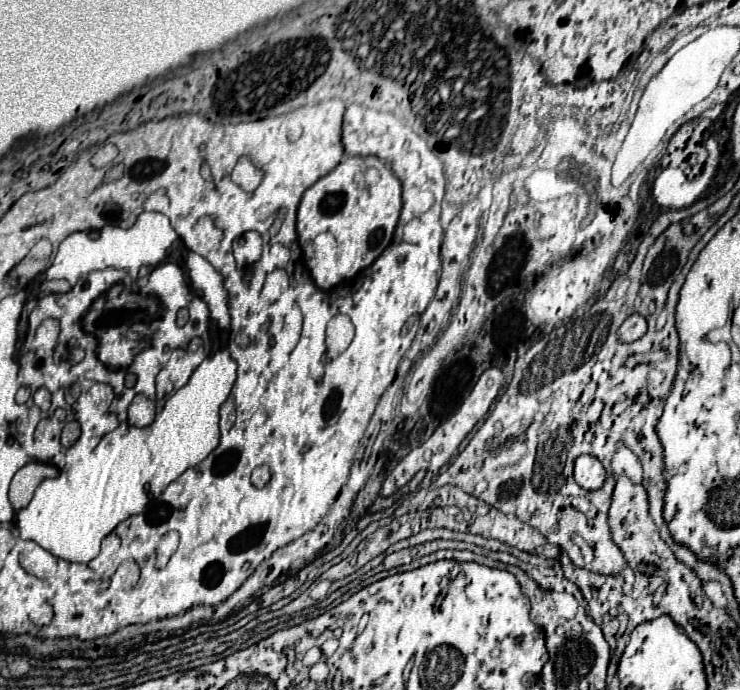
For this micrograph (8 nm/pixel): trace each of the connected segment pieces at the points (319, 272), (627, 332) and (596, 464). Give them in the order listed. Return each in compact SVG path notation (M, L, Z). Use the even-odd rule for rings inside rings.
M349 156L327 176L319 178L311 188L305 190L303 200L297 210L297 236L303 248L305 264L321 290L337 286L343 278L355 276L365 266L371 266L379 254L389 246L399 212L402 209L402 186L397 176L375 156ZM375 170L375 180L369 180L369 172Z
M631 314L623 324L621 324L621 328L619 328L619 332L621 332L621 340L623 342L635 342L635 340L639 340L641 336L645 336L645 332L647 332L647 320L641 316L641 314Z
M579 456L575 460L575 482L585 490L599 490L605 482L605 468L595 456Z

